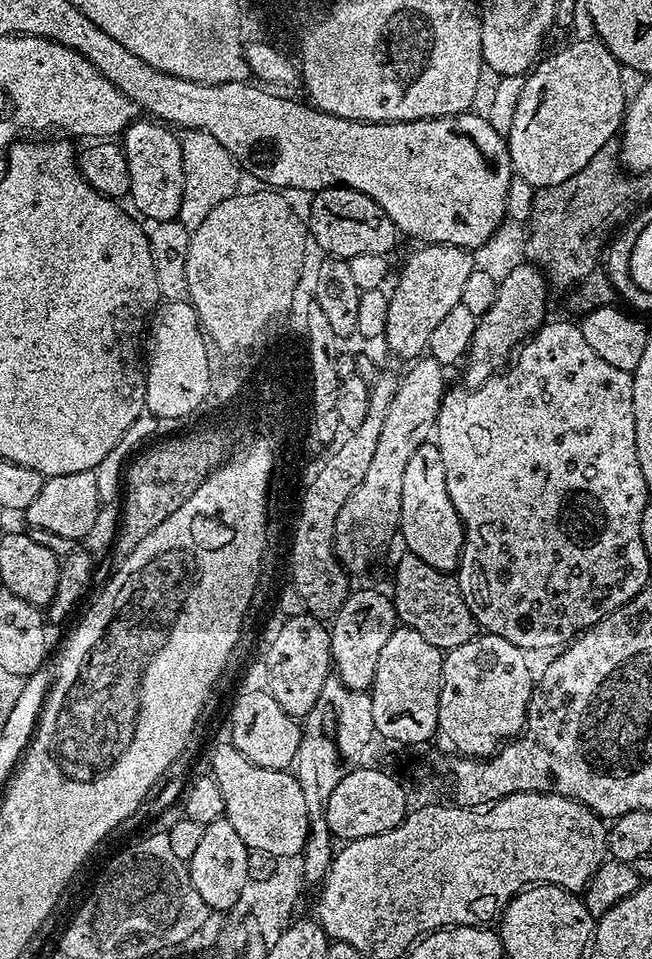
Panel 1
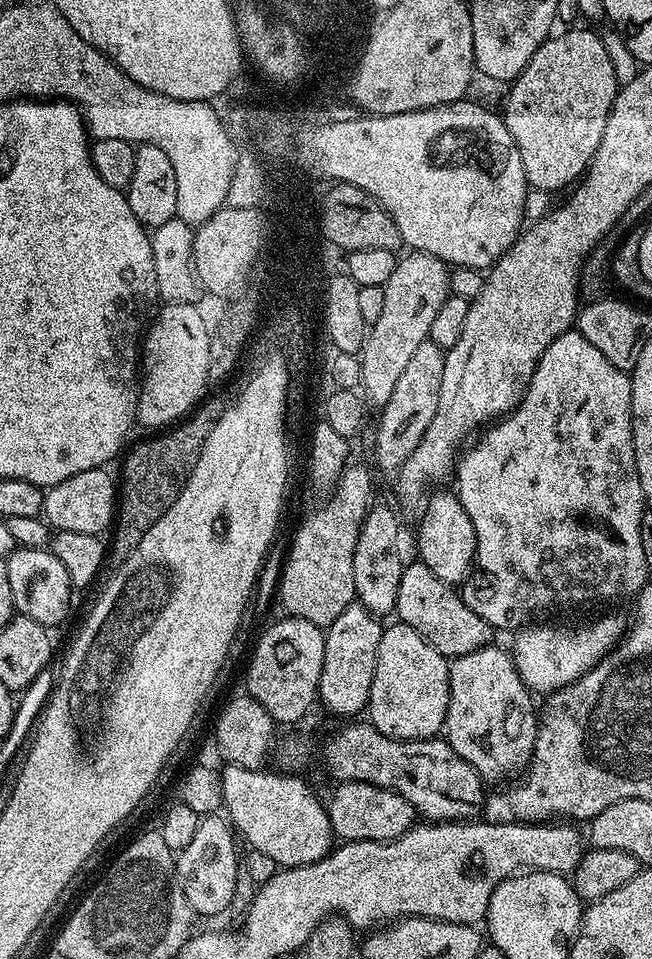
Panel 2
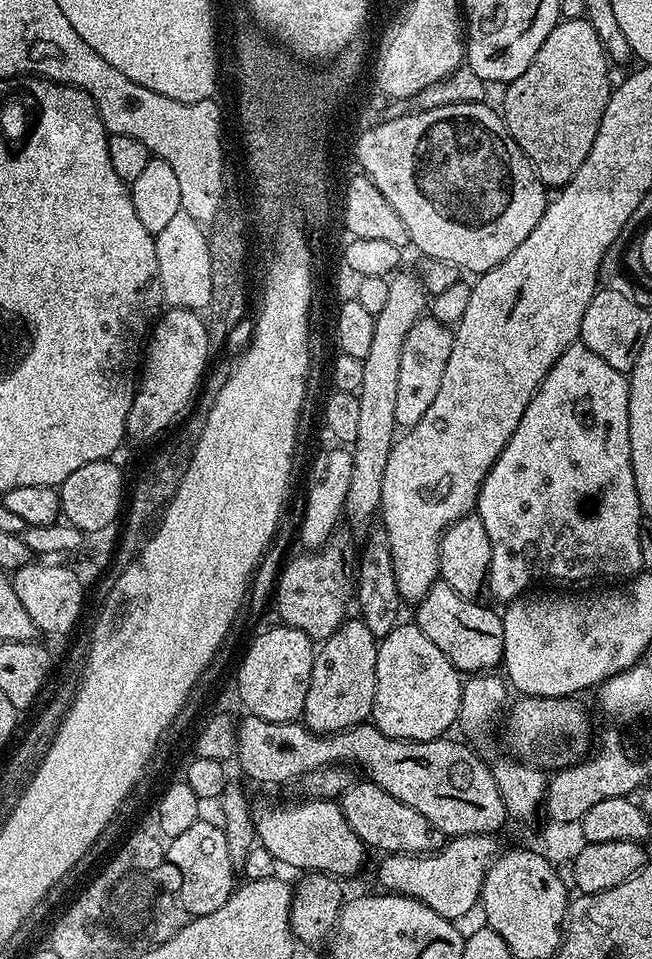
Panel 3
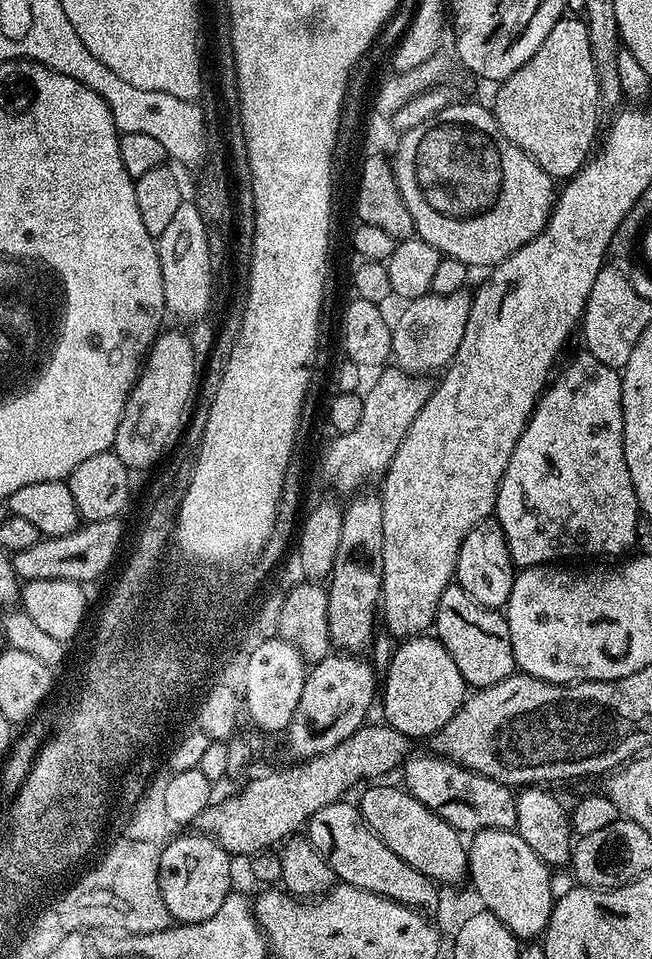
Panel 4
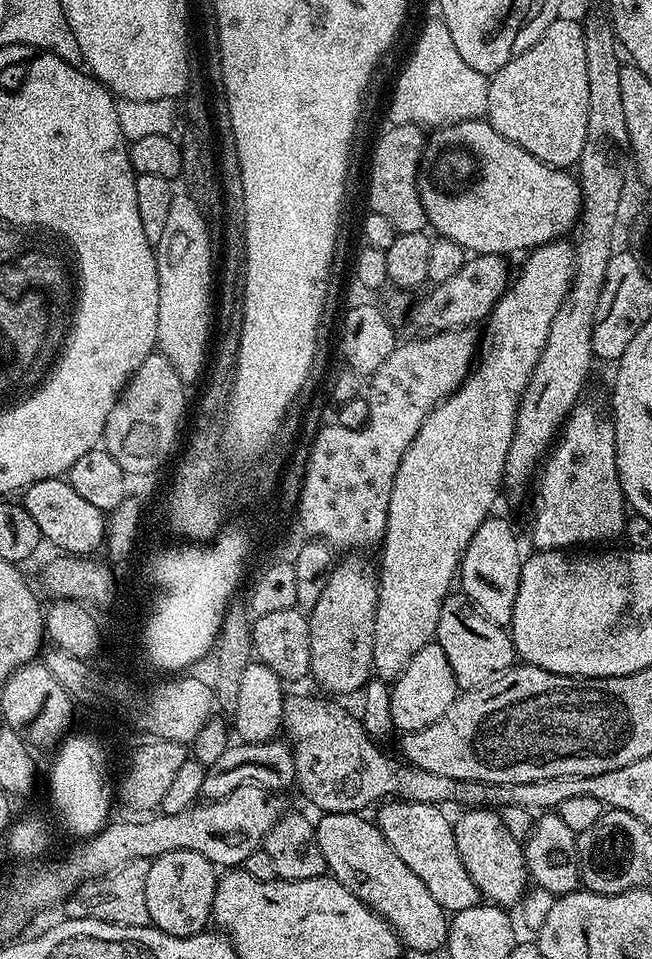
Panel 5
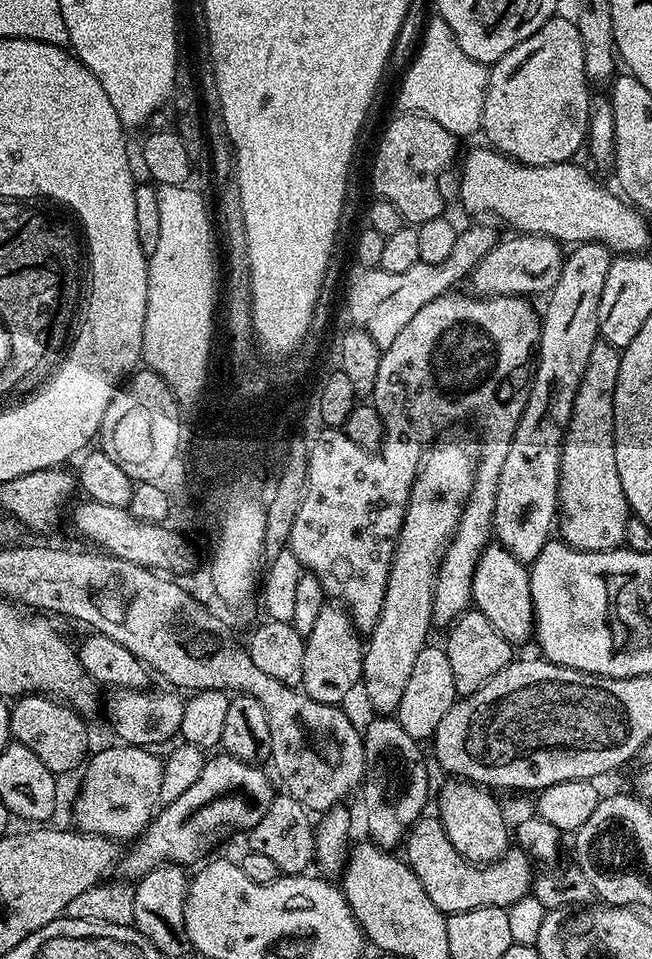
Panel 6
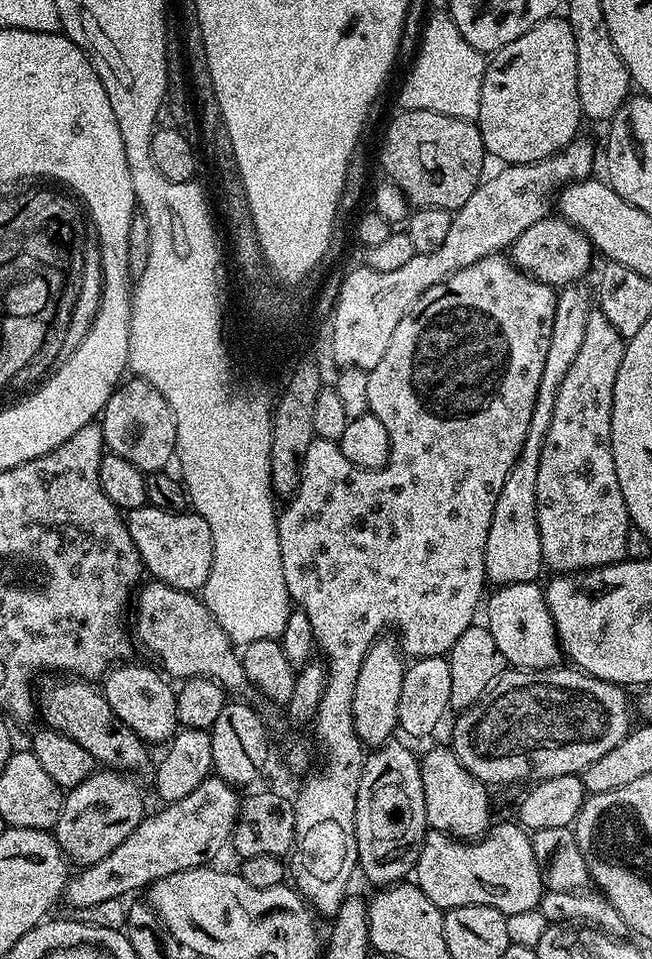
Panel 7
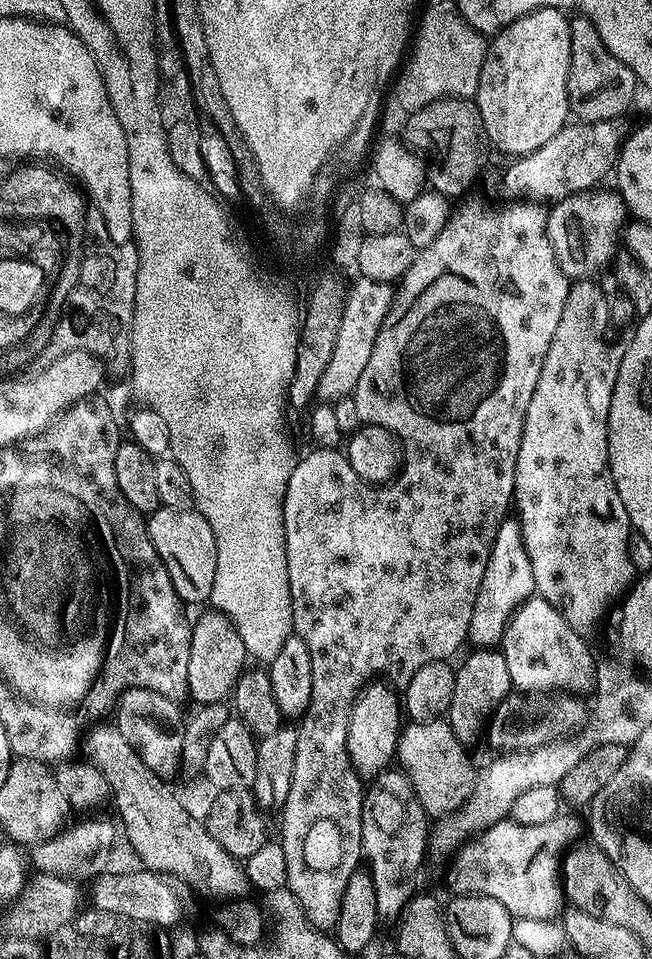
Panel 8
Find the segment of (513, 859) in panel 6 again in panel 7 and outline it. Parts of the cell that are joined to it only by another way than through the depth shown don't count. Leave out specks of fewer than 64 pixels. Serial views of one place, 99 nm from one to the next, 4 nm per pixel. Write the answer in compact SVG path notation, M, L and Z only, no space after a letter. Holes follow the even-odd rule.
M493 823L487 833L471 842L457 840L447 836L445 832L428 830L421 843L414 869L414 883L417 888L442 910L458 906L490 906L497 908L505 916L522 914L522 910L539 908L540 897L546 889L540 879L540 867L536 861L536 853L532 850L531 835L521 828L519 823Z

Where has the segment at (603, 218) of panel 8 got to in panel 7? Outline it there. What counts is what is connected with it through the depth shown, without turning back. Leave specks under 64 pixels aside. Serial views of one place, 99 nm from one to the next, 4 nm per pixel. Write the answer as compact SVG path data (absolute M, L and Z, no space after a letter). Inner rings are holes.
M545 218L534 222L530 230L526 230L510 249L510 259L517 268L527 272L535 280L543 284L563 286L583 281L588 267L592 264L594 249L584 232L579 232L573 224L563 218Z

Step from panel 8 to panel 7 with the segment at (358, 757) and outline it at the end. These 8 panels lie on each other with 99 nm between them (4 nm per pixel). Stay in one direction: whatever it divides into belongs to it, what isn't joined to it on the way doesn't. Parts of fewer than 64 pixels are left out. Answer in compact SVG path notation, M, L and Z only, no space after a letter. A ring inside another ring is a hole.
M395 639L375 640L366 658L362 658L352 699L352 725L365 746L384 745L393 739L392 731L395 733L398 728L398 698L402 694L405 667L405 657Z

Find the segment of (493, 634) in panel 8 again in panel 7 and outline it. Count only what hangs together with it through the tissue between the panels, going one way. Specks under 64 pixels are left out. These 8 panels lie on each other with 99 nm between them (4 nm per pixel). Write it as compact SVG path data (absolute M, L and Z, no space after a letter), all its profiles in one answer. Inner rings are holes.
M583 283L563 285L559 289L554 310L554 326L550 334L550 346L546 350L546 366L542 366L542 382L538 386L538 398L534 402L534 414L530 418L530 430L526 434L526 442L522 446L520 456L514 462L506 482L502 486L502 494L498 494L498 502L494 506L494 518L490 518L490 534L486 534L486 550L484 551L484 575L493 585L505 584L530 584L539 581L540 568L545 567L542 558L542 542L538 530L538 518L536 517L536 483L538 482L538 462L540 451L544 445L544 439L550 428L550 418L554 414L554 398L558 394L558 386L562 378L566 376L566 370L570 368L570 362L578 354L578 346L582 344L584 333L584 320L590 311L588 305L588 292Z

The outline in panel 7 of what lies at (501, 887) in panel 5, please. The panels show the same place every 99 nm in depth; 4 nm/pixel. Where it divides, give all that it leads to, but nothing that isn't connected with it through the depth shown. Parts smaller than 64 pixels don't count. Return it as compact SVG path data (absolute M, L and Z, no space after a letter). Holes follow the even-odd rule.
M451 747L432 748L419 757L422 788L425 790L427 827L434 832L445 832L457 840L471 842L487 833L493 823L492 808L488 805L489 785L485 784L453 754Z

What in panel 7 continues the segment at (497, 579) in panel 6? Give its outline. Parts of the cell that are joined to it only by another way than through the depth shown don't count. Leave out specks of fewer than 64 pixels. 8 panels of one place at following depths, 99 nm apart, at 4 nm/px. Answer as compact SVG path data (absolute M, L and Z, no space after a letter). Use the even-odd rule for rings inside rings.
M533 582L530 584L505 584L495 589L496 593L492 597L489 595L486 600L486 608L488 604L488 621L486 627L489 634L494 638L494 642L498 642L498 650L502 650L505 661L512 668L554 668L561 663L562 649L560 647L560 640L556 637L556 627L554 626L554 618L548 609L548 603L544 601L544 588L539 583Z

